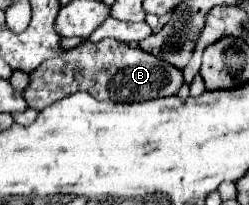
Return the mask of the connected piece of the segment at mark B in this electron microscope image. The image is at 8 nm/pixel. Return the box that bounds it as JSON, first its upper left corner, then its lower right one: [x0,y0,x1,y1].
[23,38,183,112]

